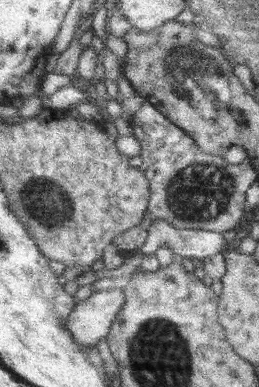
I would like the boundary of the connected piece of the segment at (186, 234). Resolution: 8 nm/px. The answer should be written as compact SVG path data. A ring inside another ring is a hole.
M158 219L151 224L149 228L149 235L146 242L139 248L139 251L144 255L149 255L158 250L160 246L165 246L170 248L175 254L177 260L188 258L192 260L193 258L202 261L205 258L214 256L218 253L225 253L225 251L231 247L223 237L223 233L217 233L207 230L196 230L196 229L180 229L174 228L171 224L168 224L165 220Z

